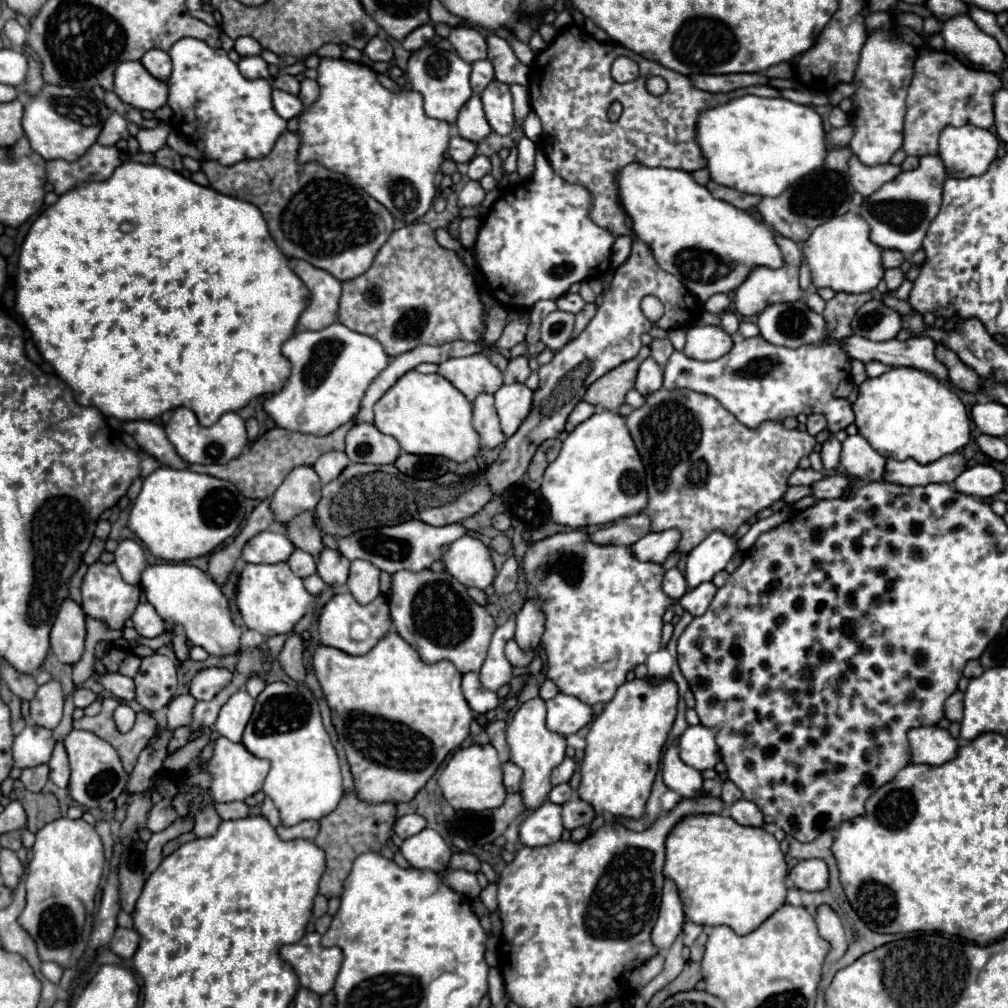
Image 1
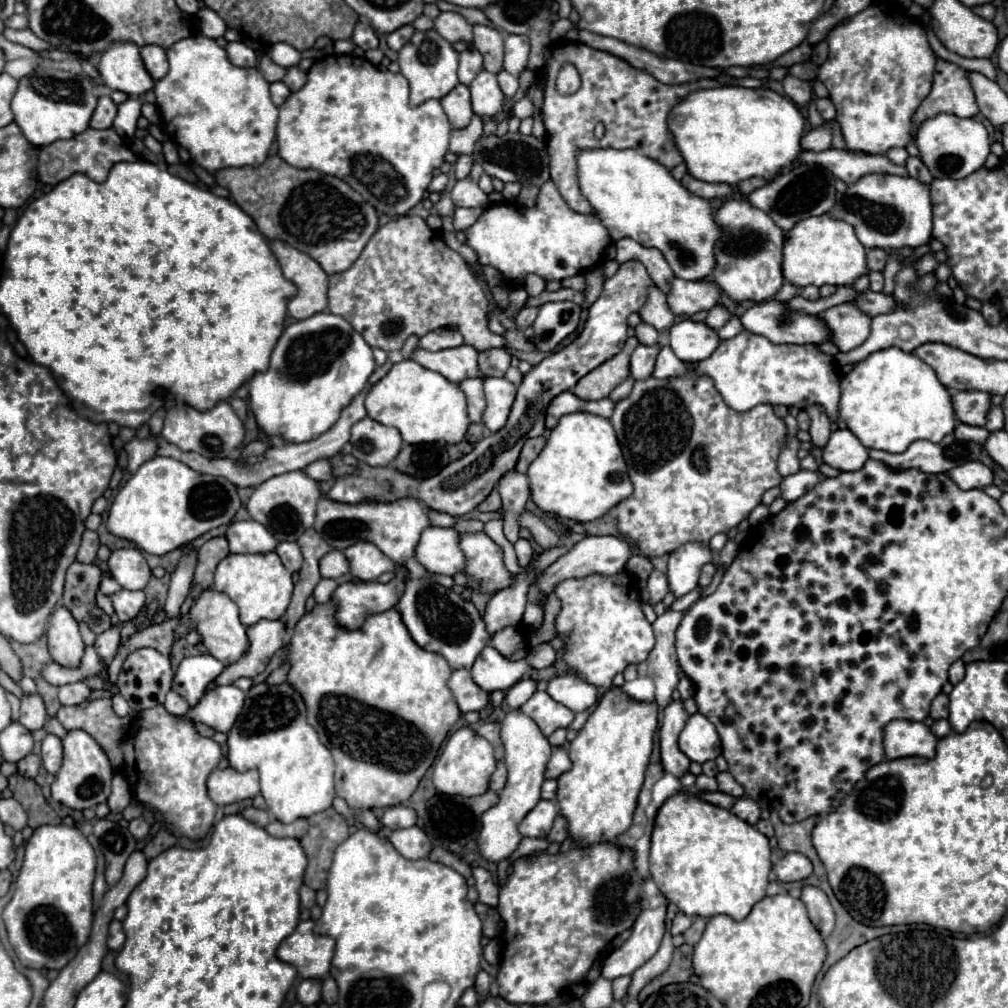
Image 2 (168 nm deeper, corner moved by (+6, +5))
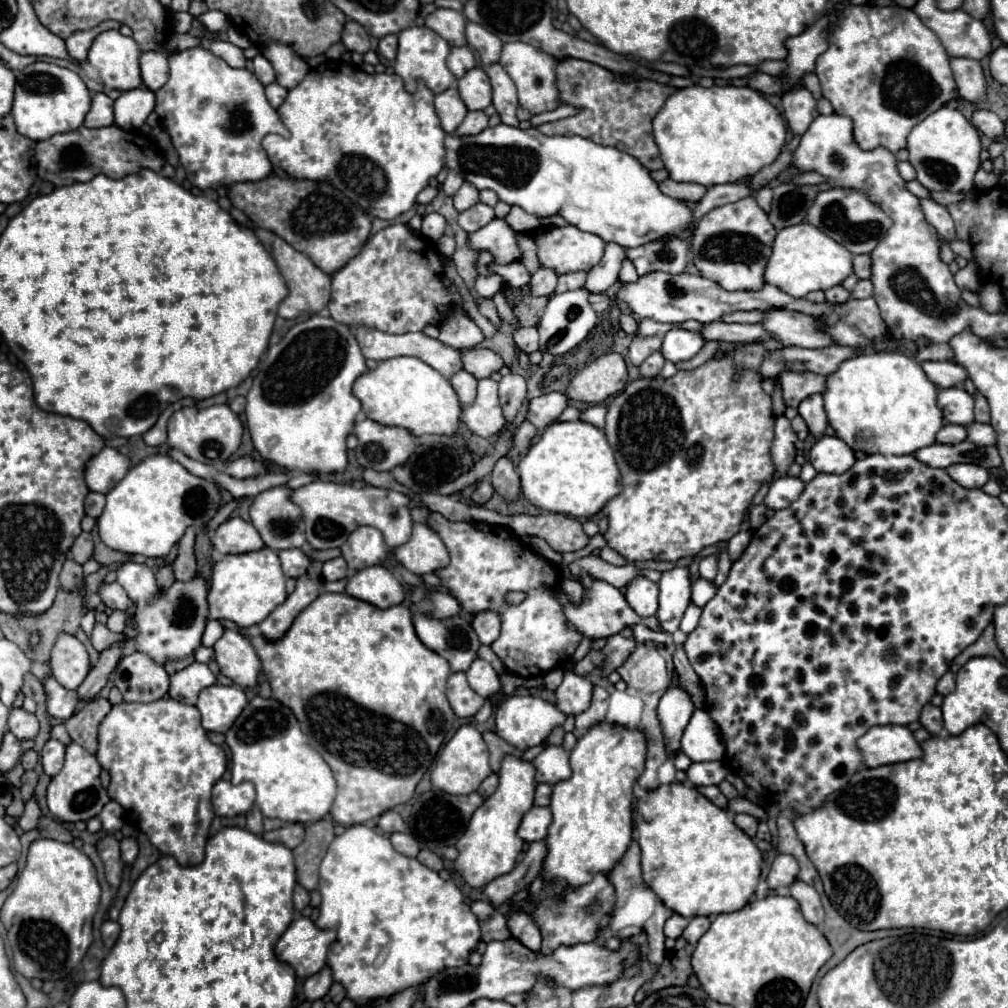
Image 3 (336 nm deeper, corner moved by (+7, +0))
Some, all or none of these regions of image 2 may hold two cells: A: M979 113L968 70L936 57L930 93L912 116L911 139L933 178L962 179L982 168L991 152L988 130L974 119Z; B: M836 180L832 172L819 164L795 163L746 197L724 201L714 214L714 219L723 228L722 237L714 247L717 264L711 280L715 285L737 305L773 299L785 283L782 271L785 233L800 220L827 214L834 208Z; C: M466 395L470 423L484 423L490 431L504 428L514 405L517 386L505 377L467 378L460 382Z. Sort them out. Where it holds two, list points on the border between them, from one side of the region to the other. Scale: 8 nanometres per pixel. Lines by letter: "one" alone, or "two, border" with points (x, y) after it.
A: two, border (973, 118), (959, 117), (952, 113), (938, 113), (926, 119), (919, 126), (914, 139)
B: two, border (744, 198), (761, 209), (785, 232)
C: two, border (483, 379), (482, 391), (486, 402), (482, 411), (483, 422)

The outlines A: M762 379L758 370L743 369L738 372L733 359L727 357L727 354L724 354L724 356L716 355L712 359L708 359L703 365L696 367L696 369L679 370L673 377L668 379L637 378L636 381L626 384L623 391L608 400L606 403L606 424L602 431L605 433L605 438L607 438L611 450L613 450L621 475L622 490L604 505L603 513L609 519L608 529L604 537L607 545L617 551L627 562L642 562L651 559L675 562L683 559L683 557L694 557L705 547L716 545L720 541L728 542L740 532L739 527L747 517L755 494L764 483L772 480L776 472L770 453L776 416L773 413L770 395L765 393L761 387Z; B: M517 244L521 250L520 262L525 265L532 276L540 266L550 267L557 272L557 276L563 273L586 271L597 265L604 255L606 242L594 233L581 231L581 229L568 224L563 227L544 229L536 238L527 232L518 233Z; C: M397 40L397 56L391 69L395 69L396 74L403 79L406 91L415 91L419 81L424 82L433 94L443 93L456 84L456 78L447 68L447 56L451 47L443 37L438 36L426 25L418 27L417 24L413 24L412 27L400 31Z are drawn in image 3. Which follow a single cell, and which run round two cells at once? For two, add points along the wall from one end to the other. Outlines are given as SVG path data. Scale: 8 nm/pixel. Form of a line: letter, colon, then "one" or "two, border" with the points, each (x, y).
A: one
B: two, border (535, 238), (537, 259), (540, 265)
C: one

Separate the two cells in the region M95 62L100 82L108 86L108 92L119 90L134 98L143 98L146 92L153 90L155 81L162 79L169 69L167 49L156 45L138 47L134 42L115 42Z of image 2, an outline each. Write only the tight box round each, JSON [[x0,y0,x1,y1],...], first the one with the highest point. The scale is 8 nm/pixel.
[[96,42,155,98],[139,45,169,81]]

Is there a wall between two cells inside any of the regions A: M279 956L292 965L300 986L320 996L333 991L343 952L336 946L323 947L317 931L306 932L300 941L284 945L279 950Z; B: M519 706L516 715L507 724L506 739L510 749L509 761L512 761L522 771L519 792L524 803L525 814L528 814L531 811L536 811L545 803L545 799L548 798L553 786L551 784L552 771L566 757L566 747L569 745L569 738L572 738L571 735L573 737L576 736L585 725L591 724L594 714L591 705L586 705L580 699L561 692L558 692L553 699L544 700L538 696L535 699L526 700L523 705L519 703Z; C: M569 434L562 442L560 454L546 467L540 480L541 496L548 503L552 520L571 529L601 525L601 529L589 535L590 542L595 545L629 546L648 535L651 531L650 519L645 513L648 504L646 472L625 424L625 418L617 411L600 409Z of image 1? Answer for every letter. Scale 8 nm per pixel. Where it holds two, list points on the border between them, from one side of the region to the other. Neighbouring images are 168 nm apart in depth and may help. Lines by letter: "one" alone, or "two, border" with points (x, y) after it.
A: one
B: two, border (545, 700), (546, 714), (544, 723), (554, 732), (569, 737)
C: two, border (644, 512), (641, 511), (617, 518), (602, 527)

